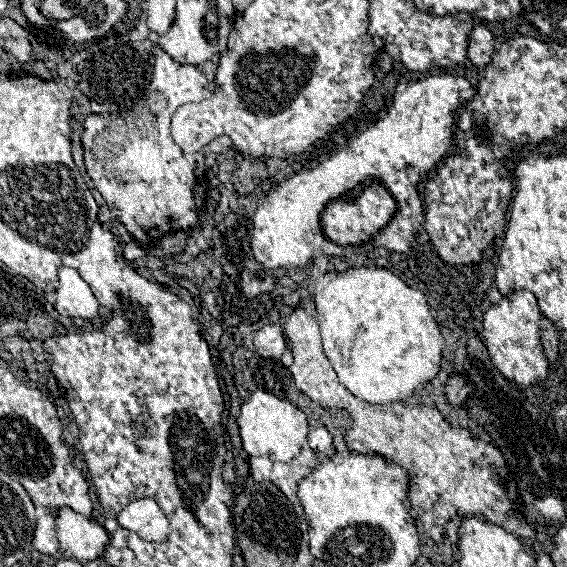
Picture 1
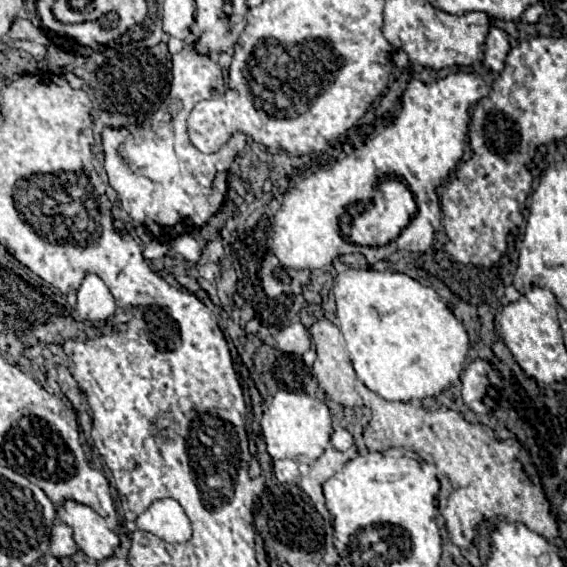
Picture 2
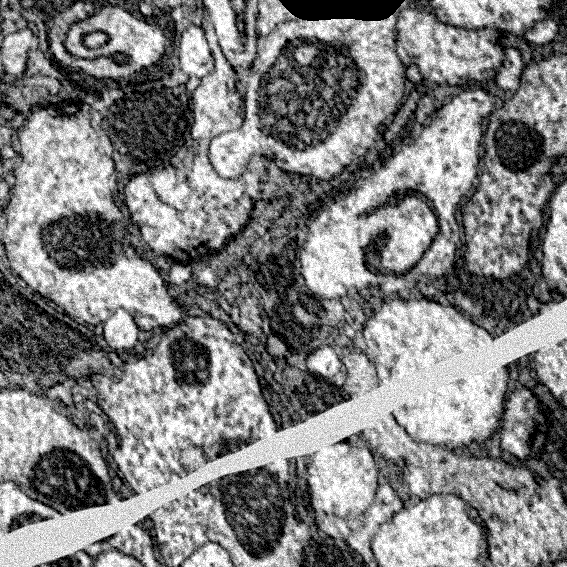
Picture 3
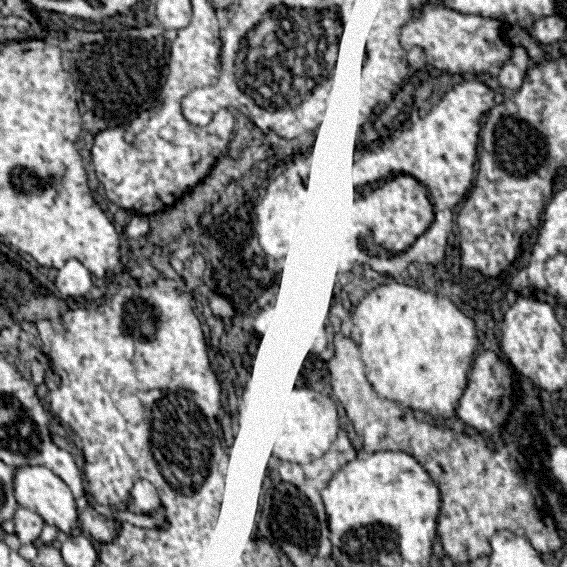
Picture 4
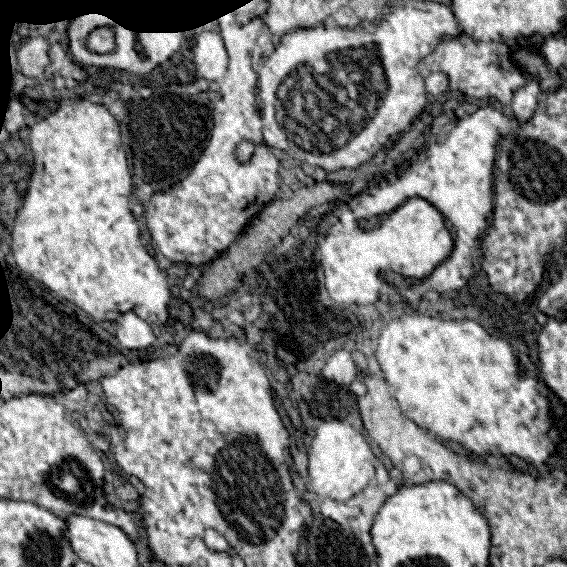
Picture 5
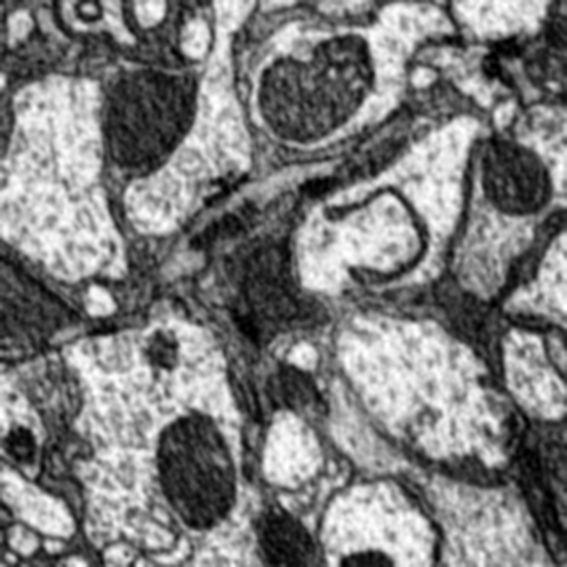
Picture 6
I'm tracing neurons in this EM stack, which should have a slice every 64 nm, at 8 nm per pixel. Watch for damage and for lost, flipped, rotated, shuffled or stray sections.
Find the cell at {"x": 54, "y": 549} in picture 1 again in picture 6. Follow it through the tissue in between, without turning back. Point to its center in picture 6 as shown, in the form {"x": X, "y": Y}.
{"x": 26, "y": 542}

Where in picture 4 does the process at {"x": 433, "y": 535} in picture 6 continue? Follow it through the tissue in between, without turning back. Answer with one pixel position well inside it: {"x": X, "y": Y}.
{"x": 384, "y": 501}

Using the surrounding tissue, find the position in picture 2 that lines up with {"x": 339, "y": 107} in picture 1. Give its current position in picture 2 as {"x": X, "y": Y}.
{"x": 355, "y": 107}

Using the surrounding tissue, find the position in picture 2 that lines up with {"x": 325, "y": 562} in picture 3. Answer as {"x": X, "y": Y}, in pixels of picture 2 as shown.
{"x": 279, "y": 509}

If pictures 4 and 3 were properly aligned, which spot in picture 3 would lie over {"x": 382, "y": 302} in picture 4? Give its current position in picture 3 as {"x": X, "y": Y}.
{"x": 395, "y": 322}

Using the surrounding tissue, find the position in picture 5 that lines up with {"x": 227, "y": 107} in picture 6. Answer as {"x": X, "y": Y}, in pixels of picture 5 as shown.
{"x": 248, "y": 125}

